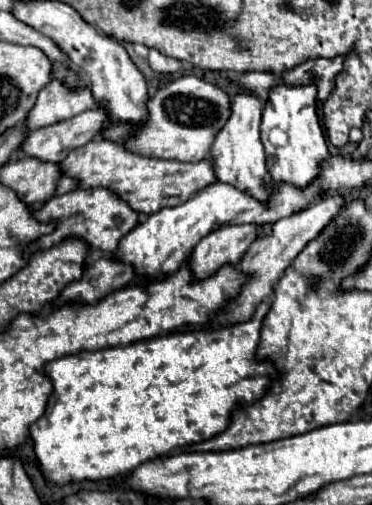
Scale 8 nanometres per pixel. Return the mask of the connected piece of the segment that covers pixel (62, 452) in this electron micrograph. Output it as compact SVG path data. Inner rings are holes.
M261 302L253 319L247 323L221 329L177 331L125 347L81 351L47 363L45 375L53 383L53 393L43 417L29 427L43 477L59 487L67 483L111 479L133 471L147 459L169 455L223 433L229 425L231 411L263 397L269 389L269 379L277 377L269 361L255 361L262 322L269 309L267 303Z

